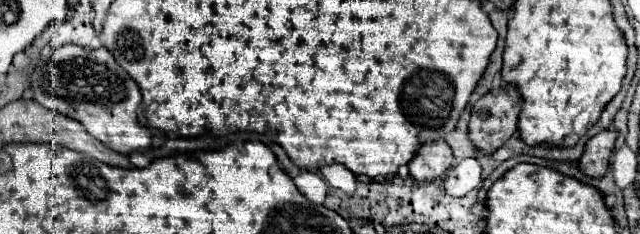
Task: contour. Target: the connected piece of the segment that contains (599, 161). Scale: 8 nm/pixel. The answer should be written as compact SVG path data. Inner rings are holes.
M601 131L599 135L595 135L593 139L587 141L585 151L579 159L579 169L587 175L587 177L603 177L609 169L609 157L613 153L613 145L617 139L617 131Z

